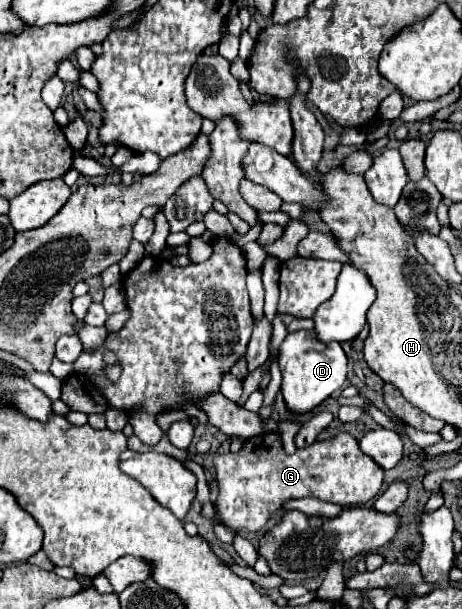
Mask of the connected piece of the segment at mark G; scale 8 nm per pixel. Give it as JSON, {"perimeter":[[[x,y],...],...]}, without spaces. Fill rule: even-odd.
{"perimeter":[[[267,432],[245,440],[239,452],[215,454],[217,472],[217,514],[223,524],[237,532],[259,532],[269,518],[281,510],[281,504],[295,498],[317,498],[341,506],[361,506],[371,502],[383,484],[383,468],[361,452],[355,436],[341,432],[329,440],[313,442],[307,448],[297,448],[295,454],[285,454],[281,436]]]}

